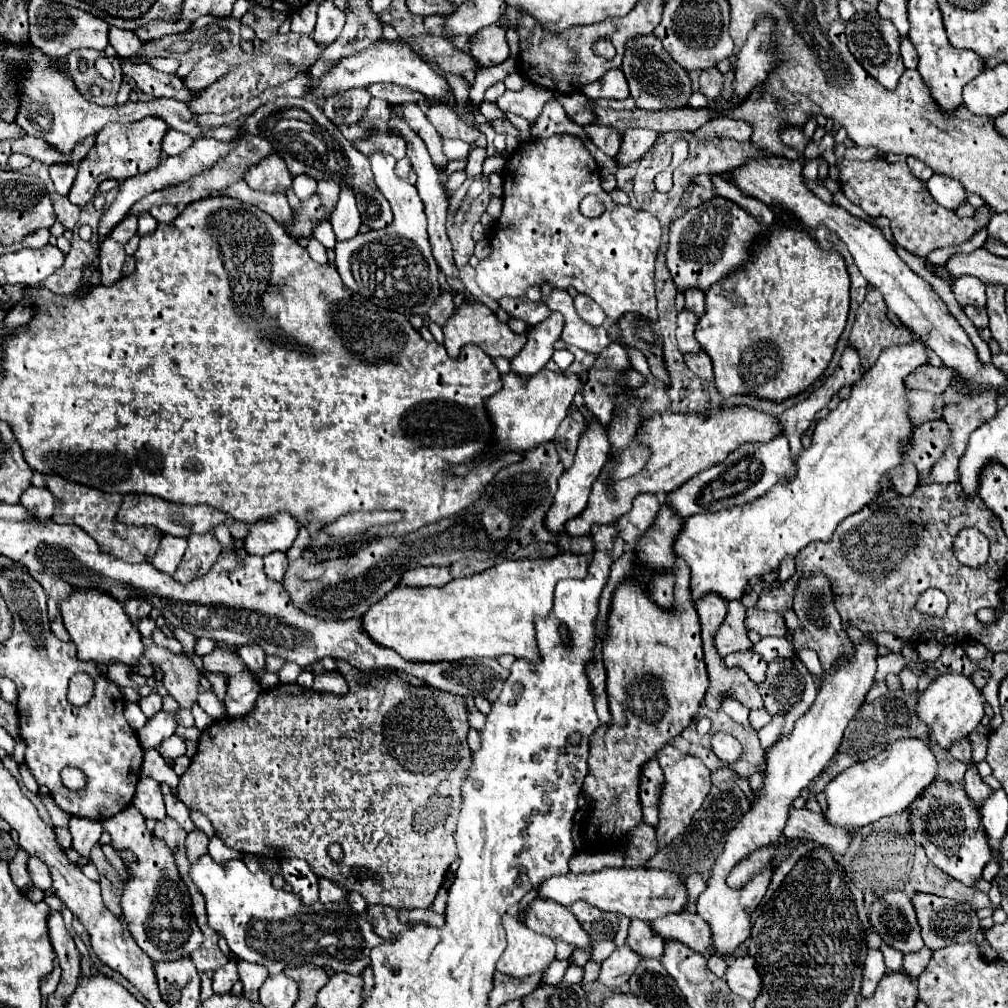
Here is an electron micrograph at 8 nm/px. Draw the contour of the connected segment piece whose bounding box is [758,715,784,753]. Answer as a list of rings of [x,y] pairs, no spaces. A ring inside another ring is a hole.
[[[778,715],[778,717],[774,717],[766,727],[762,727],[762,729],[758,731],[758,739],[760,739],[760,745],[762,745],[764,753],[766,753],[766,749],[770,749],[770,745],[774,745],[774,741],[780,739],[780,735],[782,735],[782,725],[784,725],[784,717]]]

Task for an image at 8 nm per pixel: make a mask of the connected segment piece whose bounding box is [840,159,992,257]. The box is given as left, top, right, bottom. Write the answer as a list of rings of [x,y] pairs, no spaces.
[[[844,159],[840,163],[840,183],[846,197],[850,197],[852,203],[860,205],[866,215],[887,217],[896,243],[918,257],[926,257],[936,247],[960,247],[962,243],[972,239],[974,233],[986,227],[992,217],[992,209],[986,205],[978,207],[974,217],[958,217],[954,215],[954,211],[940,207],[926,191],[926,185],[912,177],[906,163],[888,163],[886,159]]]

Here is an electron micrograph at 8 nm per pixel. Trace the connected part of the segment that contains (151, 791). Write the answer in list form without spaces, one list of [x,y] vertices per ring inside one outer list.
[[[140,777],[138,793],[134,795],[132,805],[138,807],[138,811],[146,819],[164,819],[166,817],[160,785],[158,785],[158,781],[154,781],[150,777]]]

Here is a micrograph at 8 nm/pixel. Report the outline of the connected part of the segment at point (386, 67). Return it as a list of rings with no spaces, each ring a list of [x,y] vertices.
[[[398,37],[394,41],[382,39],[382,41],[374,41],[374,45],[370,45],[370,49],[364,49],[362,53],[350,55],[346,59],[342,59],[324,79],[322,79],[322,93],[324,97],[330,97],[338,91],[344,89],[352,89],[352,87],[366,87],[370,83],[396,83],[408,89],[414,89],[430,99],[434,97],[444,97],[448,83],[430,69],[430,65],[418,55],[414,53],[414,49],[408,45],[408,41],[404,37]]]

